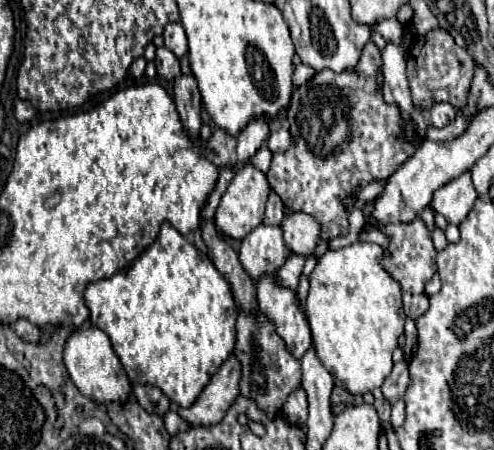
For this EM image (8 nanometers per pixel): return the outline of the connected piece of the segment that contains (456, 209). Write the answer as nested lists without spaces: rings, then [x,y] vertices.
[[[463,173],[461,177],[453,179],[451,183],[443,185],[433,193],[431,207],[437,213],[441,213],[447,219],[447,223],[461,225],[467,219],[469,211],[473,209],[475,201],[477,201],[477,191],[473,187],[471,175]]]

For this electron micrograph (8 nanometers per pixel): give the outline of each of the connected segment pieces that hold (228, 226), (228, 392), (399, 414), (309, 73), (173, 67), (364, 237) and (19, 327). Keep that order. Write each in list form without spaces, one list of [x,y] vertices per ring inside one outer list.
[[[247,163],[241,169],[235,171],[235,177],[231,179],[227,191],[221,197],[221,203],[215,211],[215,223],[219,223],[219,231],[223,231],[225,237],[233,239],[245,239],[257,225],[263,221],[263,211],[267,197],[271,193],[271,185],[263,171],[259,171],[255,165]]]
[[[231,353],[219,371],[211,377],[209,385],[201,391],[199,399],[183,409],[179,407],[179,415],[191,425],[215,425],[223,419],[227,409],[239,397],[239,379],[241,379],[241,363]]]
[[[397,401],[393,405],[393,413],[391,413],[391,425],[393,425],[393,429],[397,431],[403,425],[403,421],[405,421],[405,403]]]
[[[299,65],[299,67],[295,69],[293,83],[295,83],[295,85],[303,85],[303,83],[307,83],[315,73],[317,73],[317,71],[315,71],[311,65]]]
[[[167,47],[157,49],[155,65],[157,65],[157,75],[167,81],[175,81],[177,77],[181,77],[179,59],[175,59],[175,55],[171,55],[171,51],[167,51]]]
[[[363,230],[359,234],[359,240],[362,242],[371,242],[386,248],[389,245],[389,238],[379,230]]]
[[[19,319],[19,321],[13,325],[13,329],[15,329],[15,333],[17,333],[23,341],[27,341],[27,343],[37,343],[37,341],[39,341],[39,327],[33,325],[33,323],[29,323],[29,321],[25,321],[25,319]]]

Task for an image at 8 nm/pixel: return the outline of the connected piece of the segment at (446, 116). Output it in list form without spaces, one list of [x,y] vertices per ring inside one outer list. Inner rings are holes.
[[[437,103],[435,107],[429,109],[429,115],[431,115],[431,125],[445,127],[455,119],[457,109],[451,103]]]

